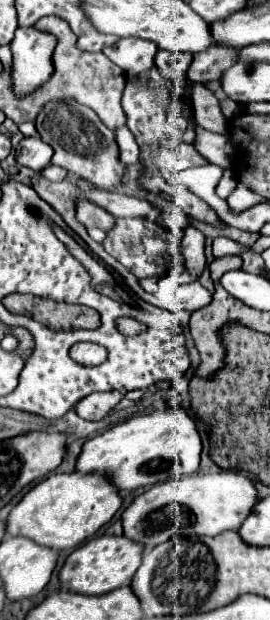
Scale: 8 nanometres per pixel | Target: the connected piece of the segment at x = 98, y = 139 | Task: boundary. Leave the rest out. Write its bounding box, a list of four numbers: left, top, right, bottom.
[35,100,125,190]

